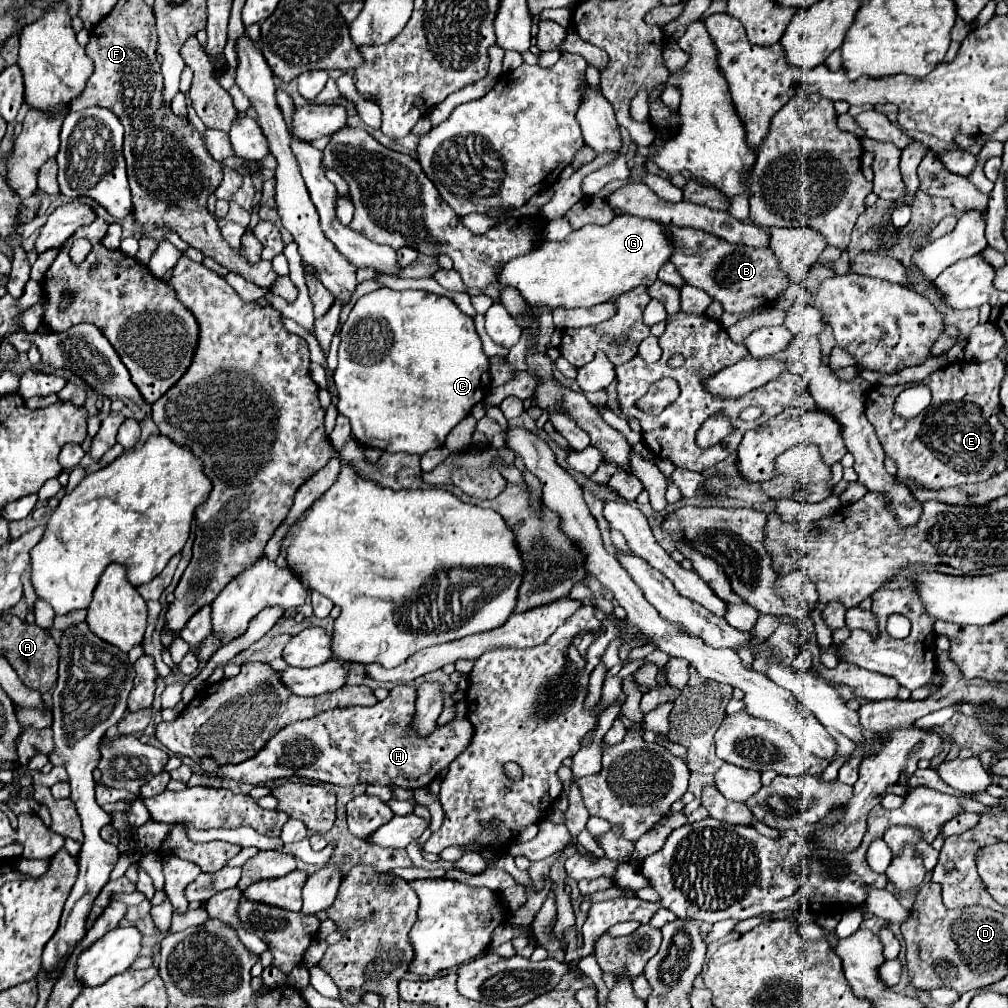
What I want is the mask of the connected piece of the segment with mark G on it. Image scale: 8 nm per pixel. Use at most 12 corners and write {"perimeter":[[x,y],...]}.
{"perimeter":[[615,216],[507,262],[537,308],[591,308],[651,286],[673,246]]}

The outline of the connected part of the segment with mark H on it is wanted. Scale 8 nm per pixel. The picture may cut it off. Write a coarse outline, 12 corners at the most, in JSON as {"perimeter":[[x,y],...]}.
{"perimeter":[[413,686],[285,726],[251,760],[249,784],[425,788],[469,746],[467,718],[413,730]]}

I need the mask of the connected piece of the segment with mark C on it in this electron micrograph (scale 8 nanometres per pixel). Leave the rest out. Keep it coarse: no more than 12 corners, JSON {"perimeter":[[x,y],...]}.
{"perimeter":[[379,288],[341,328],[339,412],[425,454],[491,388],[473,318]]}

